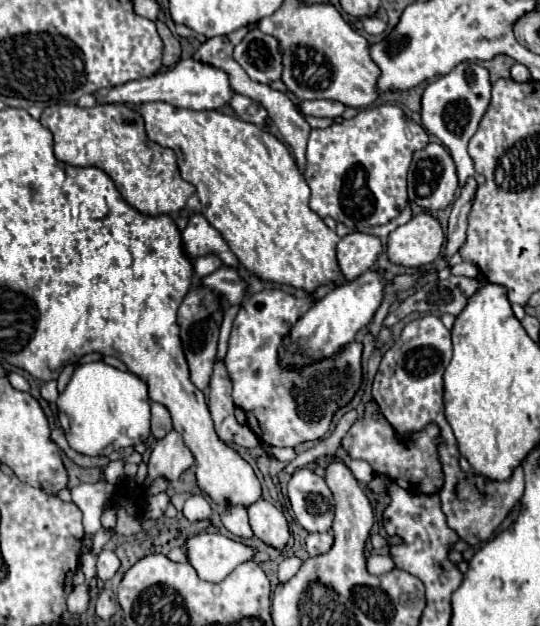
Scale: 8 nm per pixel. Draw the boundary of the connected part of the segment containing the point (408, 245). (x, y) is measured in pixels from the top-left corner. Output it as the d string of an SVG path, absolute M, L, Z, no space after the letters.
M420 211L388 235L388 257L404 267L422 267L438 259L444 241L440 221L428 211Z

